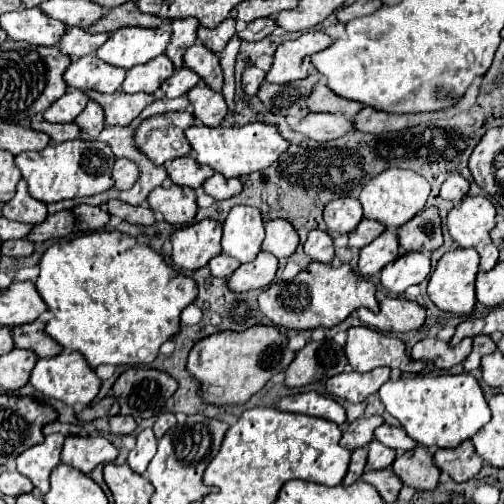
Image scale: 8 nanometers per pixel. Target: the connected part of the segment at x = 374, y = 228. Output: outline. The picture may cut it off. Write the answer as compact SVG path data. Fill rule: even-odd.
M362 219L358 223L358 227L348 233L348 237L350 237L348 239L348 247L350 249L362 249L368 243L372 243L372 239L378 237L382 231L384 231L382 223L376 223L376 221L370 221L370 219Z

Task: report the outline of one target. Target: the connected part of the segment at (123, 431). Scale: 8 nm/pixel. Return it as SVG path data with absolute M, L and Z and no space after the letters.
M114 415L108 419L108 423L110 423L110 431L116 435L128 435L136 429L136 421L124 415Z

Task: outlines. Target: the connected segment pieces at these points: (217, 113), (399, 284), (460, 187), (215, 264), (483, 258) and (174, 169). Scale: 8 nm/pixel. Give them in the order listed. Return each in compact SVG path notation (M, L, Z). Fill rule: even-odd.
M198 83L194 89L188 91L188 99L192 103L192 113L208 127L222 125L224 117L228 115L228 105L220 93L210 91L206 83Z
M404 253L380 271L380 283L390 293L402 293L406 287L420 283L430 273L430 257L426 253Z
M450 175L444 183L442 183L442 191L440 197L446 201L452 201L454 205L458 205L466 195L468 195L468 181L462 175Z
M216 255L214 259L210 259L208 267L210 267L214 277L228 277L240 267L240 263L228 255Z
M466 197L460 207L448 213L448 233L458 247L472 247L480 253L480 271L490 271L498 261L498 247L490 239L490 231L496 225L496 209L486 197Z
M178 157L170 163L166 163L166 171L168 177L172 179L172 183L176 185L186 185L192 189L202 187L202 183L214 175L214 171L202 163L198 163L194 157Z

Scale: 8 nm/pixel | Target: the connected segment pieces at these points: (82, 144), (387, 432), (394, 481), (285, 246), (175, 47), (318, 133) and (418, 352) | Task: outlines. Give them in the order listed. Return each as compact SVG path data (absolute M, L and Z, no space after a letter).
M72 139L58 145L48 145L44 151L20 153L16 165L22 177L28 181L28 191L42 203L56 203L74 197L88 197L114 187L112 169L116 155L106 143L96 139Z
M386 423L380 425L380 427L374 431L374 437L376 437L382 445L394 449L398 455L400 455L400 453L406 453L406 451L410 451L410 449L416 447L416 441L414 441L412 437L408 437L408 433L406 433L402 427L392 427L392 425L386 425Z
M380 469L380 471L368 471L360 477L362 481L370 483L376 487L376 491L380 493L380 497L386 503L394 503L398 497L398 491L402 487L402 481L392 473L392 469Z
M274 219L266 223L266 239L262 241L262 251L274 253L278 259L290 257L298 247L298 235L286 219Z
M194 17L172 21L172 39L166 49L166 55L170 57L170 61L174 63L176 69L182 67L182 53L186 51L186 47L196 43L198 27L200 27L200 23Z
M310 113L308 117L302 119L300 125L294 127L294 131L300 131L314 141L340 139L352 129L354 129L352 119L344 115L330 115L330 113Z
M426 337L412 347L412 359L432 361L438 369L450 369L462 363L472 349L472 339L462 339L456 347L450 347L446 341L436 337Z

